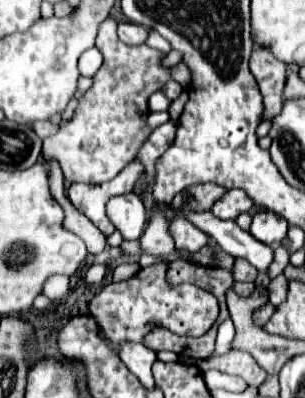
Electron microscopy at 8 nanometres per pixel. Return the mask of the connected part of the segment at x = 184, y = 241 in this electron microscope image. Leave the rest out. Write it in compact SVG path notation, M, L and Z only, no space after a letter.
M176 217L172 223L170 223L170 235L174 239L174 247L178 251L198 251L202 249L206 243L208 243L208 235L200 229L196 229L188 219L184 217Z

